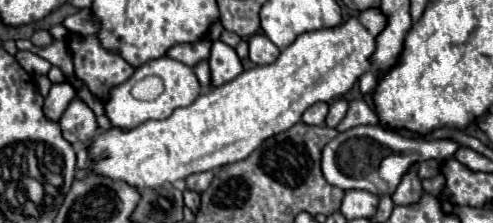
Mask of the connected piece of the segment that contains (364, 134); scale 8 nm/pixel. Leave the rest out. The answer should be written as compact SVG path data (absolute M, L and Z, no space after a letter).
M358 126L340 132L322 148L322 174L328 184L342 190L366 190L372 194L392 194L412 166L424 160L444 162L452 158L462 144L454 140L414 140L382 126Z

